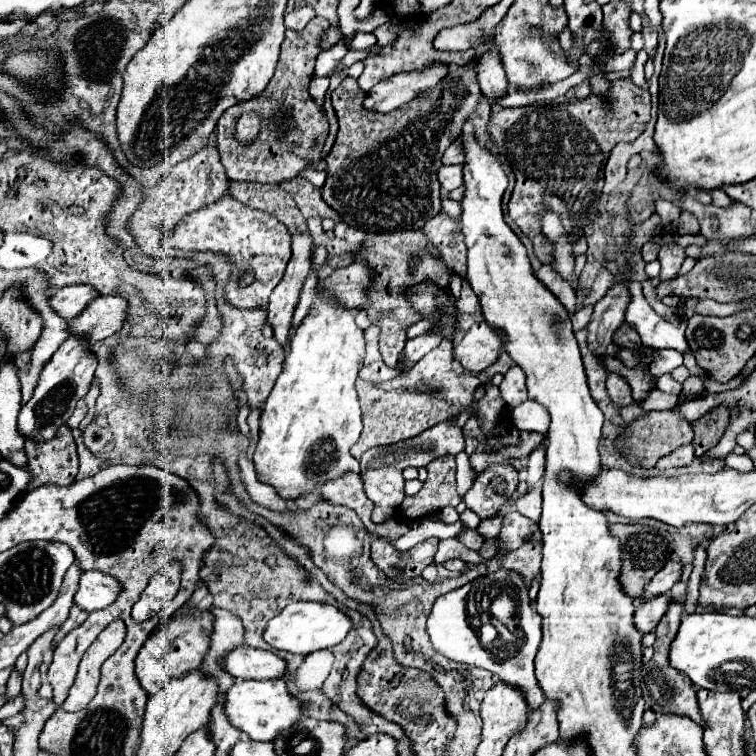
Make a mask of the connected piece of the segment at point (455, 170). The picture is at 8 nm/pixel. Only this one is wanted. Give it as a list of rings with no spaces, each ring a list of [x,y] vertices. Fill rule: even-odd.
[[[447,165],[441,167],[437,171],[437,179],[441,183],[441,189],[445,191],[453,191],[457,187],[463,185],[463,173],[461,173],[461,165]]]

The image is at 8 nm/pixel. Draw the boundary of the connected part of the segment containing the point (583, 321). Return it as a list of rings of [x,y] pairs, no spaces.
[[[583,307],[583,309],[579,309],[579,311],[571,317],[573,333],[575,333],[575,331],[581,331],[581,329],[587,327],[587,323],[589,323],[589,319],[591,319],[591,313],[593,313],[593,307]]]

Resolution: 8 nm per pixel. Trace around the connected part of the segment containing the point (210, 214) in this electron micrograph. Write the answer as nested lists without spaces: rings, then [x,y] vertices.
[[[223,195],[223,199],[211,203],[209,207],[203,207],[199,211],[189,213],[183,217],[175,229],[163,235],[163,241],[169,241],[169,247],[173,249],[185,249],[185,251],[213,251],[223,253],[229,257],[229,261],[235,265],[235,269],[251,269],[255,271],[255,283],[239,289],[237,279],[231,279],[225,285],[225,301],[235,309],[253,309],[261,307],[269,301],[271,291],[281,281],[285,267],[291,259],[291,233],[289,229],[271,213],[251,209],[243,203],[239,203],[231,195]]]

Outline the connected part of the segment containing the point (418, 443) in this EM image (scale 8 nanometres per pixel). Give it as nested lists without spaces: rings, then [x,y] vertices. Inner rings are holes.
[[[457,415],[449,417],[447,421],[423,431],[421,435],[407,439],[407,441],[399,441],[393,445],[383,445],[383,447],[371,447],[369,451],[363,453],[361,457],[361,479],[363,479],[363,487],[365,487],[365,495],[375,503],[371,521],[373,523],[385,523],[387,519],[393,517],[393,511],[403,503],[405,493],[403,493],[403,469],[405,467],[425,467],[429,465],[433,459],[439,459],[443,455],[457,455],[465,449],[465,439],[463,439],[463,431],[453,423]]]

